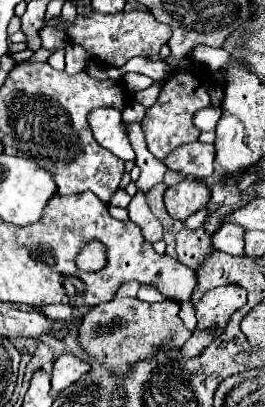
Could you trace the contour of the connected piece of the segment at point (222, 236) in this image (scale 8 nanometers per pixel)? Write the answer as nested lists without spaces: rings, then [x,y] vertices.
[[[222,225],[214,235],[212,235],[212,247],[230,255],[242,255],[244,249],[244,227],[240,225]]]

